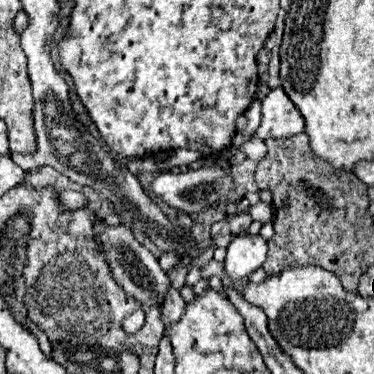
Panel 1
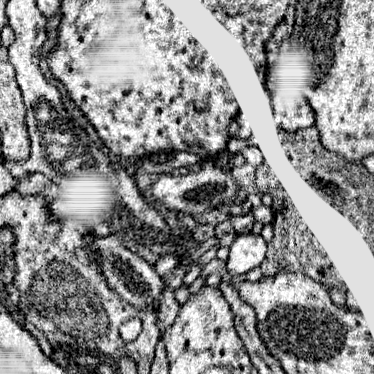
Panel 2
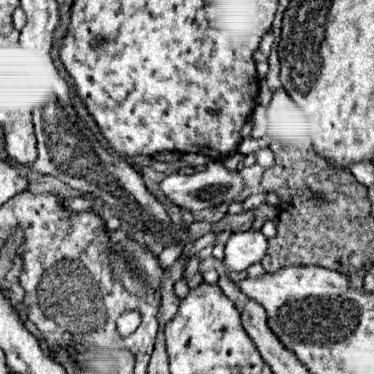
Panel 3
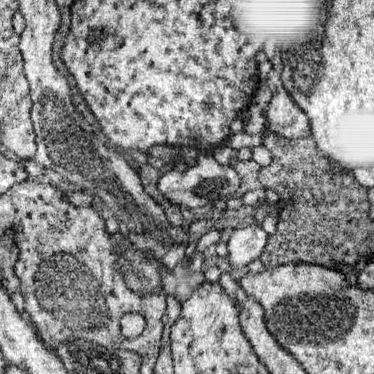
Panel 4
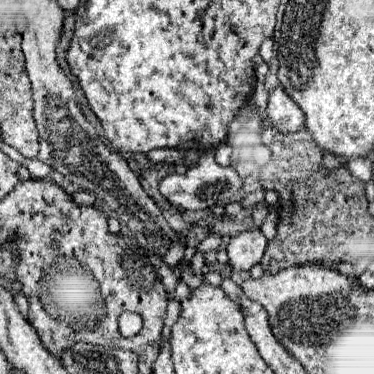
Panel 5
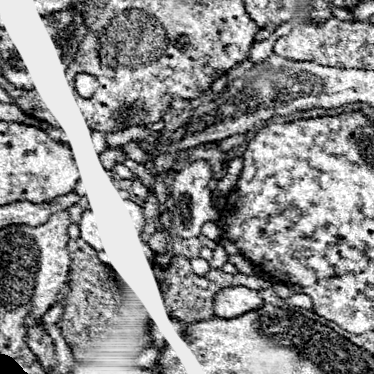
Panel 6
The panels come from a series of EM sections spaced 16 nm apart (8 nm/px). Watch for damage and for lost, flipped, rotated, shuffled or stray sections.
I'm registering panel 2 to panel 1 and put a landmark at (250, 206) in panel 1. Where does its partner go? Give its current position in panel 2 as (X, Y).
(253, 208)

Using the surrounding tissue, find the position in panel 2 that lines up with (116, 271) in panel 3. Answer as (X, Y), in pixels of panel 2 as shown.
(111, 278)

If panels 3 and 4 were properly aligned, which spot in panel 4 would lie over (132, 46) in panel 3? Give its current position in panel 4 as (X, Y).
(132, 37)

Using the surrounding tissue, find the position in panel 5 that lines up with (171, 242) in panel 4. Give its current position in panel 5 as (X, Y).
(170, 243)

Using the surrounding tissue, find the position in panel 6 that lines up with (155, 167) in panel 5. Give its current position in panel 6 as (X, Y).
(225, 160)

